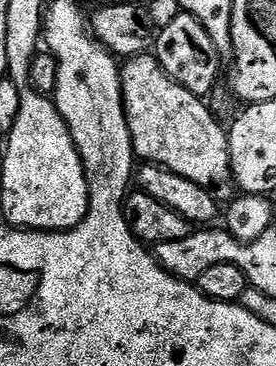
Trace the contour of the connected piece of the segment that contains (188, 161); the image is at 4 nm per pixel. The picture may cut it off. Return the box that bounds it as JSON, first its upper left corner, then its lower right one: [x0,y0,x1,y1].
[121,55,235,202]

